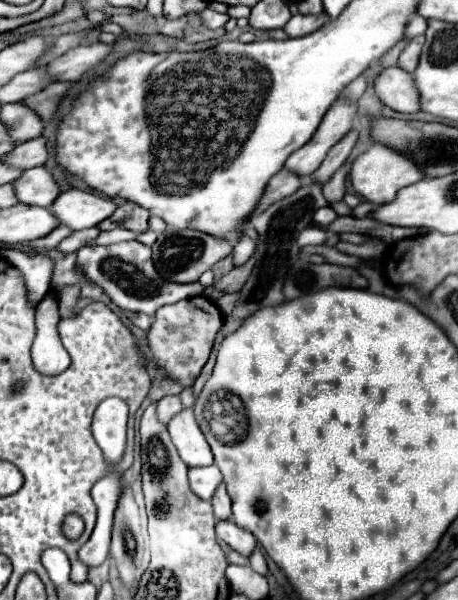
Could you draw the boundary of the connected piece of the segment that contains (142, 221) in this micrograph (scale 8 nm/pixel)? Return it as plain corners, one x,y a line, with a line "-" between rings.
125,202
123,206
119,206
111,214
111,218
103,220
97,228
99,230
113,230
113,228
121,226
121,228
127,228
127,230
133,230
133,232
143,232
143,230
147,230
149,216
151,214
145,208
141,208
133,202

